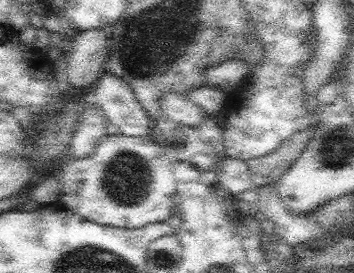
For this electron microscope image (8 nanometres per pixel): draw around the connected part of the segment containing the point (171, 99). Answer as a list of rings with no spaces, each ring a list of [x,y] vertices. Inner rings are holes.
[[[170,91],[161,98],[161,116],[172,119],[178,124],[198,126],[207,119],[207,112],[203,111],[190,97],[177,91]]]

